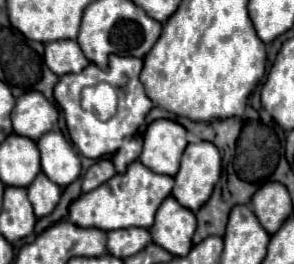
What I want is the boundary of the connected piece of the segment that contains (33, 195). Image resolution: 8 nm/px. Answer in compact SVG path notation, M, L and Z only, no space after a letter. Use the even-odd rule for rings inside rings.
M39 173L35 177L35 181L27 187L27 193L29 193L29 201L33 203L35 215L37 217L45 217L59 203L61 187L55 185L53 181L49 181L49 177L45 177L45 173Z

